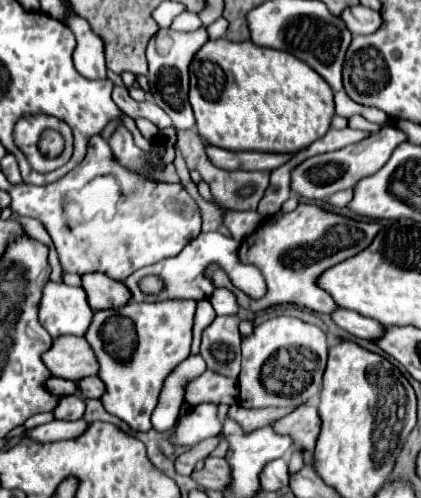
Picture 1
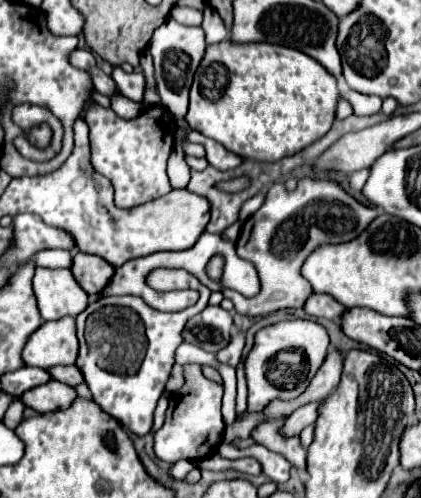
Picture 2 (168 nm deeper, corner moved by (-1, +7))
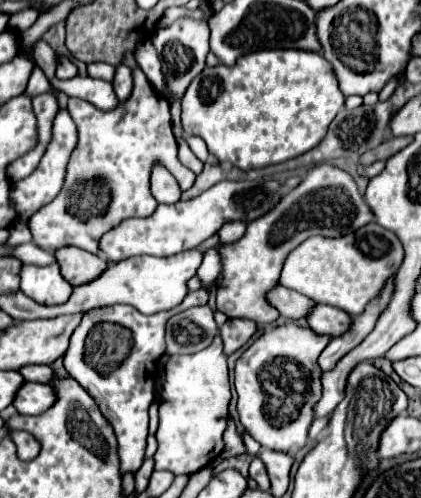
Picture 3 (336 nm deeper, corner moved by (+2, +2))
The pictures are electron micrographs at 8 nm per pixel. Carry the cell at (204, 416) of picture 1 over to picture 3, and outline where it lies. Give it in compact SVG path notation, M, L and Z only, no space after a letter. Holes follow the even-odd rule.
M216 337L210 347L194 355L172 355L166 365L166 383L160 401L160 425L156 431L158 451L154 455L154 469L166 469L174 475L192 475L220 457L224 449L222 433L226 429L228 403L230 383L220 337Z

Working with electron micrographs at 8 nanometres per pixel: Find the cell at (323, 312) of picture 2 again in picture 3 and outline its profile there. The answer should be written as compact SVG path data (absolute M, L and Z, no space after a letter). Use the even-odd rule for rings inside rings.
M276 287L274 291L268 293L268 299L272 305L276 305L280 315L290 317L298 323L304 323L304 317L308 317L308 309L312 309L312 305L316 305L312 299L304 297L302 293L296 293L286 287Z

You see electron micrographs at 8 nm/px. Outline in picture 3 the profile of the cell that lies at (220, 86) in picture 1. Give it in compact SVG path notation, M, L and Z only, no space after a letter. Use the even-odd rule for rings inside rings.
M274 49L274 51L256 51L256 53L248 53L244 57L240 57L240 61L236 61L236 65L228 67L224 63L216 65L216 67L206 67L204 69L204 77L196 77L190 87L186 89L184 97L182 97L182 127L184 127L184 135L192 137L198 135L206 141L208 151L212 157L216 157L220 163L232 163L234 167L240 169L260 169L260 167L268 167L268 165L276 165L276 163L284 163L288 159L294 159L306 151L310 151L318 141L324 139L328 125L332 123L332 119L336 117L336 113L342 109L344 105L344 95L338 89L338 81L334 75L332 65L328 65L328 61L324 61L324 57L320 53L312 53L312 51L296 51L296 49Z

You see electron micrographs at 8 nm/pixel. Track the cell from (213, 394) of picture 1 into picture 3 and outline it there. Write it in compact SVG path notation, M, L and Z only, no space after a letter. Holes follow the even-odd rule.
M228 319L222 327L222 339L224 339L224 355L230 357L234 351L238 351L256 331L256 323L248 319Z

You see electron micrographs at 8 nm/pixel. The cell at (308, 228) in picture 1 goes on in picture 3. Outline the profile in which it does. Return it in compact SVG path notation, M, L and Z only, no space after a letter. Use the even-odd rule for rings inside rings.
M328 163L312 167L300 185L282 197L280 205L276 205L272 213L250 221L242 239L222 247L224 269L220 275L222 287L216 291L216 307L228 317L250 319L254 323L276 321L280 313L276 313L276 307L268 301L268 289L280 285L280 269L284 267L288 253L308 237L348 235L368 225L372 219L372 211L346 171Z

